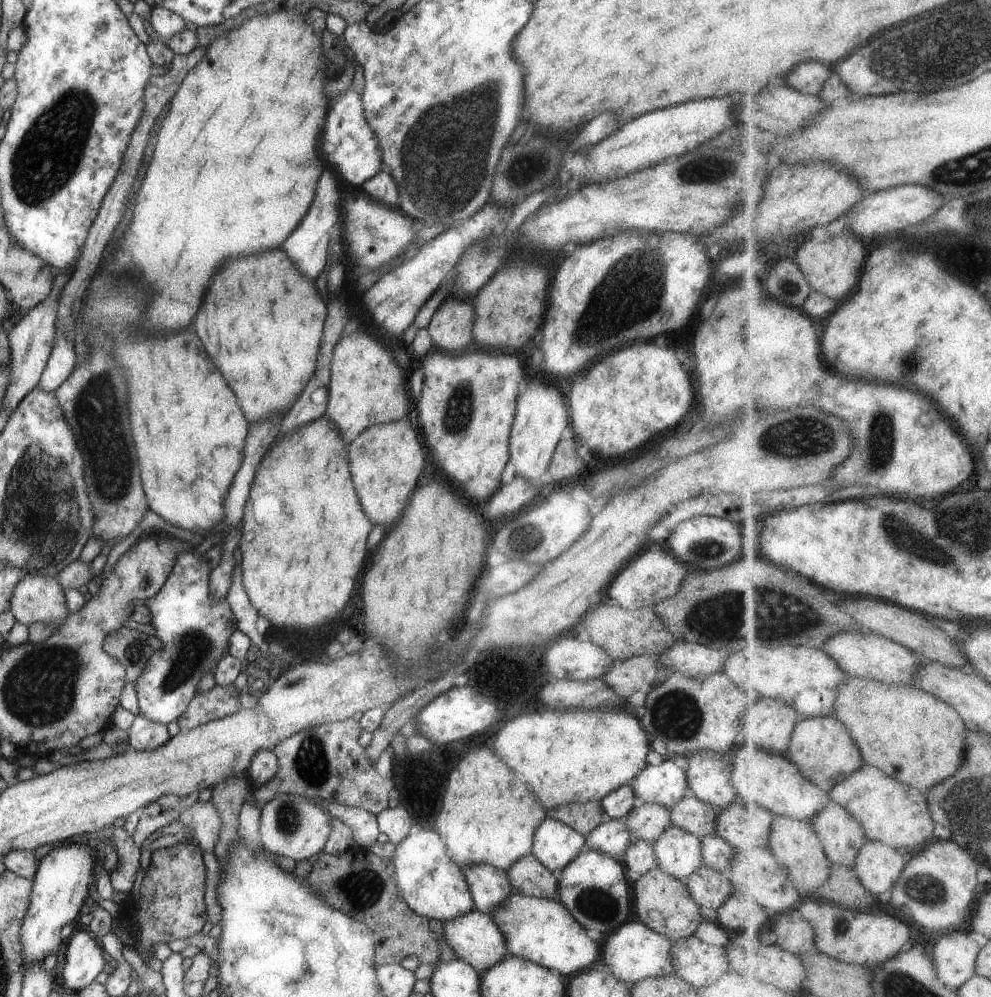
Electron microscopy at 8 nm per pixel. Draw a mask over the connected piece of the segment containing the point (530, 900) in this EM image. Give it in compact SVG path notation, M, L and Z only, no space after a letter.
M514 892L502 907L489 914L504 936L508 953L514 957L541 965L565 980L596 966L600 942L589 938L587 931L559 901Z

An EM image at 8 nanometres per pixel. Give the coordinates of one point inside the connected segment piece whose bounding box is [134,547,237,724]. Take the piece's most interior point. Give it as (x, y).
(195, 629)

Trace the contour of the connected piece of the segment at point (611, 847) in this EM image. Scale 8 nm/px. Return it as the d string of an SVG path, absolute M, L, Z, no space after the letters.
M608 819L586 836L587 845L610 857L620 859L633 844L634 838L628 831L626 822Z

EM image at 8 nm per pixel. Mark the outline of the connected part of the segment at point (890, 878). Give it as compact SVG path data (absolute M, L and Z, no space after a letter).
M870 841L862 850L856 870L866 889L885 899L898 885L907 867L906 856L895 847Z

